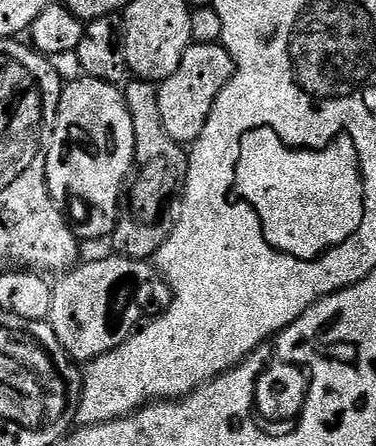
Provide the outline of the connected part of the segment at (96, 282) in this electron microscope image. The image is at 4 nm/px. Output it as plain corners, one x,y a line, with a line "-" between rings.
128,257
113,258
117,259
93,259
90,263
82,262
65,271
58,278
61,280
52,284
51,313
47,322
52,327
55,337
59,337
65,354
70,360
77,362
78,359
81,365
88,364
90,359
103,357
111,353
111,349
126,343
142,324
162,315
173,300
173,290
152,262

